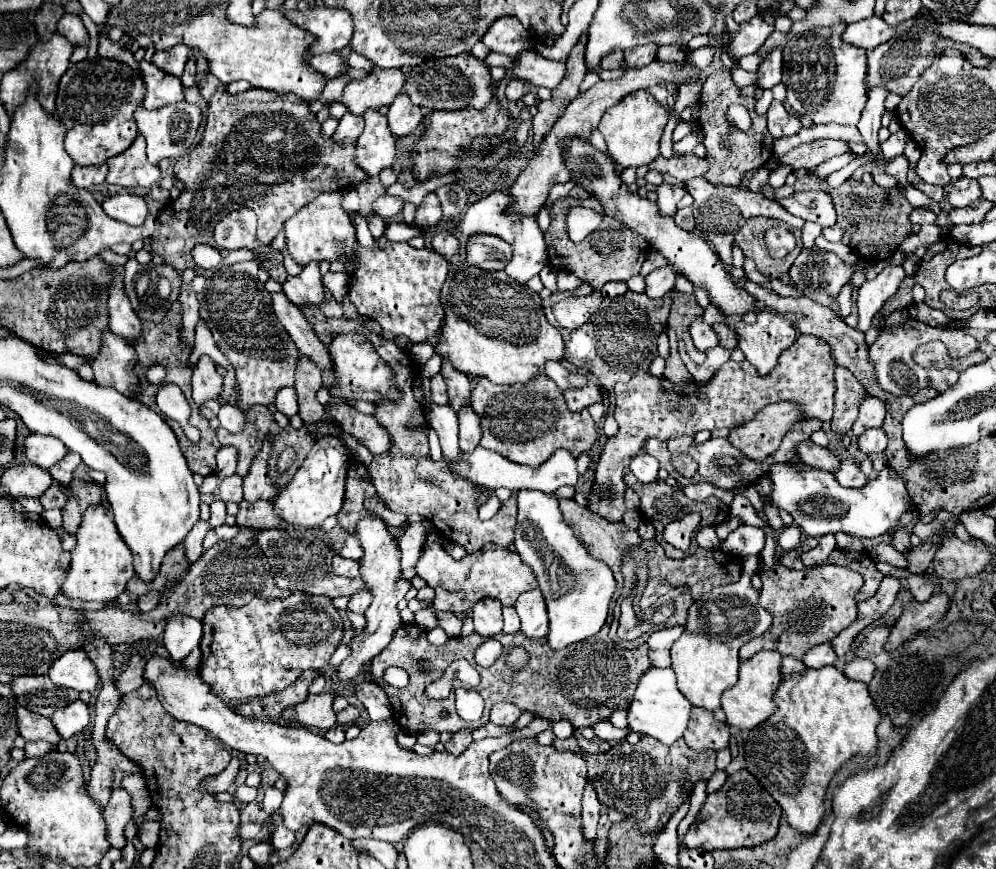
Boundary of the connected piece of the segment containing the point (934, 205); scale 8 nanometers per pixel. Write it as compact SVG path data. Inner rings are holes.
M898 185L899 191L909 200L913 206L929 206L931 210L935 211L935 214L938 216L940 213L940 206L939 203L930 199L928 196L926 196L923 192L920 190L914 188L911 185Z

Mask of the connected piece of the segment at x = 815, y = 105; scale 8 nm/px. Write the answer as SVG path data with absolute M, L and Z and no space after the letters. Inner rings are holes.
M845 22L831 28L803 32L791 38L783 48L783 84L787 88L787 102L799 116L811 118L815 124L843 124L855 126L867 102L865 50L845 44L841 34Z

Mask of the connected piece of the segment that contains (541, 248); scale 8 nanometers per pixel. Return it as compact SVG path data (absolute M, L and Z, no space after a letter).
M493 192L481 200L477 200L475 204L471 204L465 212L465 216L461 218L457 230L465 236L475 236L475 234L493 234L503 238L505 242L509 242L513 246L513 258L507 264L505 272L519 284L525 284L527 280L531 280L533 276L537 276L547 264L549 264L549 256L547 256L547 246L545 246L545 238L543 232L537 226L537 220L521 220L521 216L503 216L503 208L507 208L507 200L511 200L507 194L501 192Z

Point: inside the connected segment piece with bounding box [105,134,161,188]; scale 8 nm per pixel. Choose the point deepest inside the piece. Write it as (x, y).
(130, 169)

